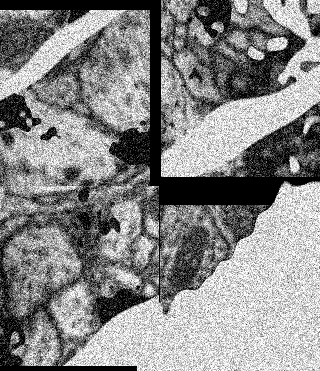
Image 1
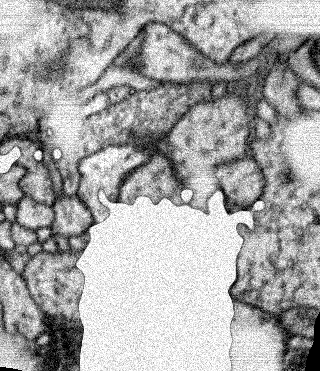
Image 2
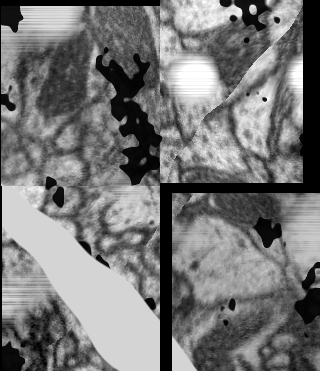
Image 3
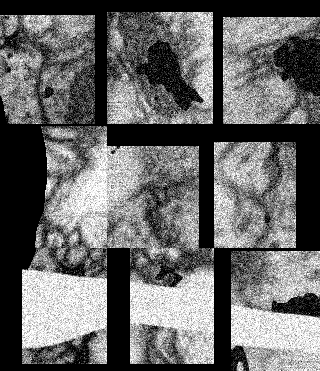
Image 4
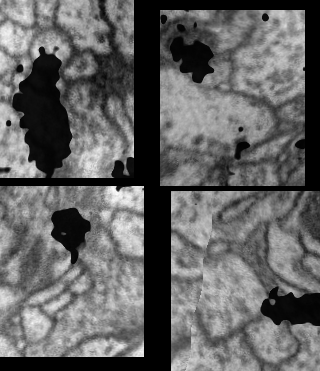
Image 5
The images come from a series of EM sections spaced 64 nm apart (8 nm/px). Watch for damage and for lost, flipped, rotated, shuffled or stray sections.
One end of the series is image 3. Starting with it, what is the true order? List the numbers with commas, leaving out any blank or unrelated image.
3, 4, 1, 5, 2

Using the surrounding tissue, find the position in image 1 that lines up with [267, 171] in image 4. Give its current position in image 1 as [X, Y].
[93, 320]

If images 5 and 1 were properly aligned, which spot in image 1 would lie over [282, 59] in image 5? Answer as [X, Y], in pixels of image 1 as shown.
[129, 80]

